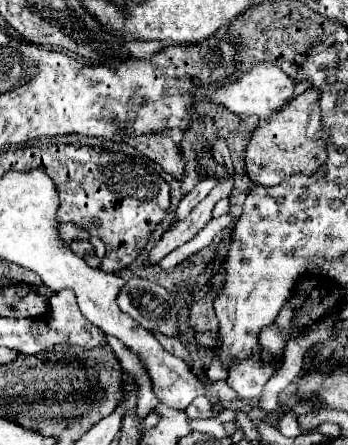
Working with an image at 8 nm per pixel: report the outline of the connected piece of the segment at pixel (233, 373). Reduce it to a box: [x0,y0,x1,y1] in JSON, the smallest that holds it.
[227,352,277,398]

